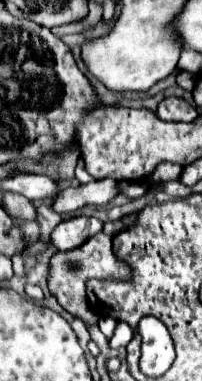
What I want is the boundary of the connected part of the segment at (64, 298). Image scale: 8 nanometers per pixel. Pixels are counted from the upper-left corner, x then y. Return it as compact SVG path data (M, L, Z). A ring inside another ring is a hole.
M98 233L90 237L78 249L56 253L50 261L50 291L58 299L58 303L72 315L80 317L86 325L97 324L99 316L86 303L86 281L88 279L130 279L131 269L116 261L112 253L112 243L106 233Z

